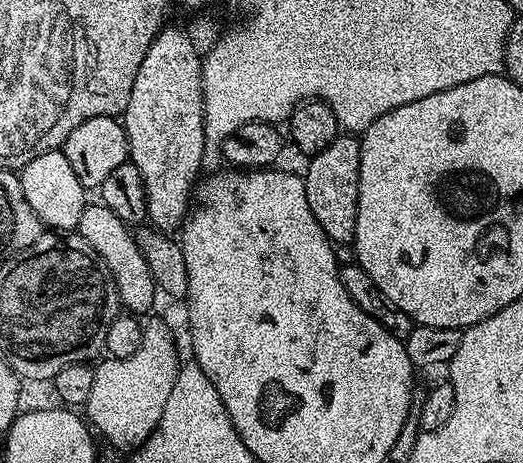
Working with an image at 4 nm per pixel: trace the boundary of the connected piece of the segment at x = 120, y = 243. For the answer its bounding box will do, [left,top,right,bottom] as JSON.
[76,204,159,315]

